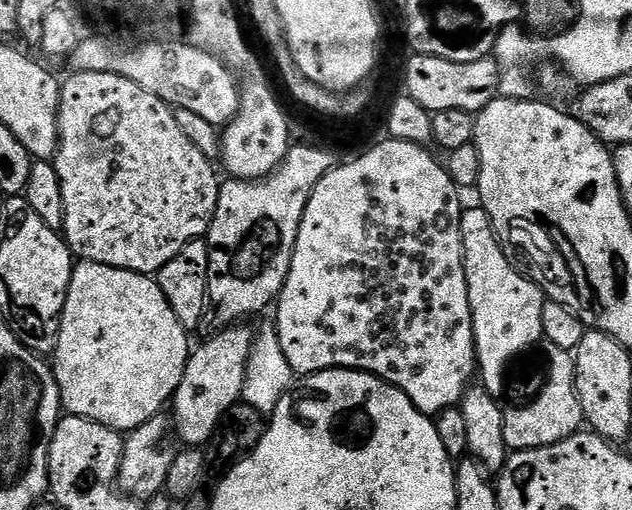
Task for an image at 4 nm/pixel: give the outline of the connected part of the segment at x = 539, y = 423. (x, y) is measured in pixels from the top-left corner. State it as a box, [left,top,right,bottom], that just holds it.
[504,345,585,450]

